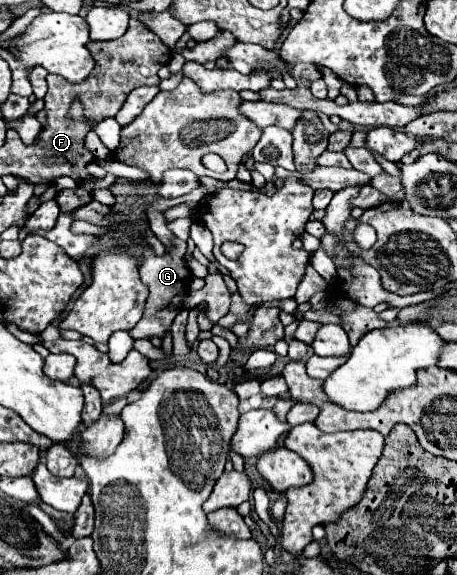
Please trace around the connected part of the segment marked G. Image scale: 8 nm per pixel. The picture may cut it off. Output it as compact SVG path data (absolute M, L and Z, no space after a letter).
M172 237L170 239L170 249L166 249L164 255L156 255L148 247L138 253L138 255L142 255L142 259L140 259L142 263L138 265L138 271L140 271L140 279L148 287L148 299L146 299L142 319L130 331L132 339L148 339L148 341L152 337L164 339L166 333L170 331L172 323L174 323L174 317L184 309L184 297L186 297L188 285L192 281L192 273L186 265L186 259L184 259L186 251L188 251L188 245L182 239Z

